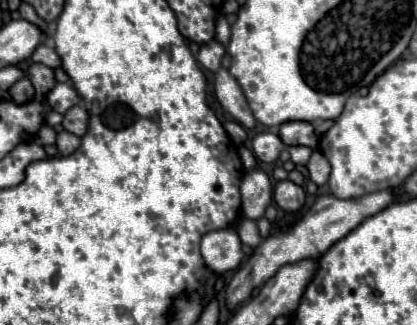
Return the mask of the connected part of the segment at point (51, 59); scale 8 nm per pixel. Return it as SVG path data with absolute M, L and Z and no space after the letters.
M39 45L39 47L35 49L35 53L33 53L31 59L33 59L35 63L43 63L43 65L47 65L47 67L51 67L51 69L55 69L55 67L61 65L55 49L51 49L49 45Z

